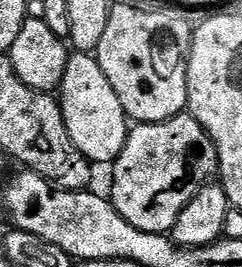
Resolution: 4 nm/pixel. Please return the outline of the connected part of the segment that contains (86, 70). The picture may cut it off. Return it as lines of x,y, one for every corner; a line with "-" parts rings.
69,54
64,79
58,88
58,102
66,133
70,133
70,141
74,141
84,158
93,165
115,163
128,140
130,120
122,109
122,101
118,101
118,93
106,81
106,73
102,73
95,54

